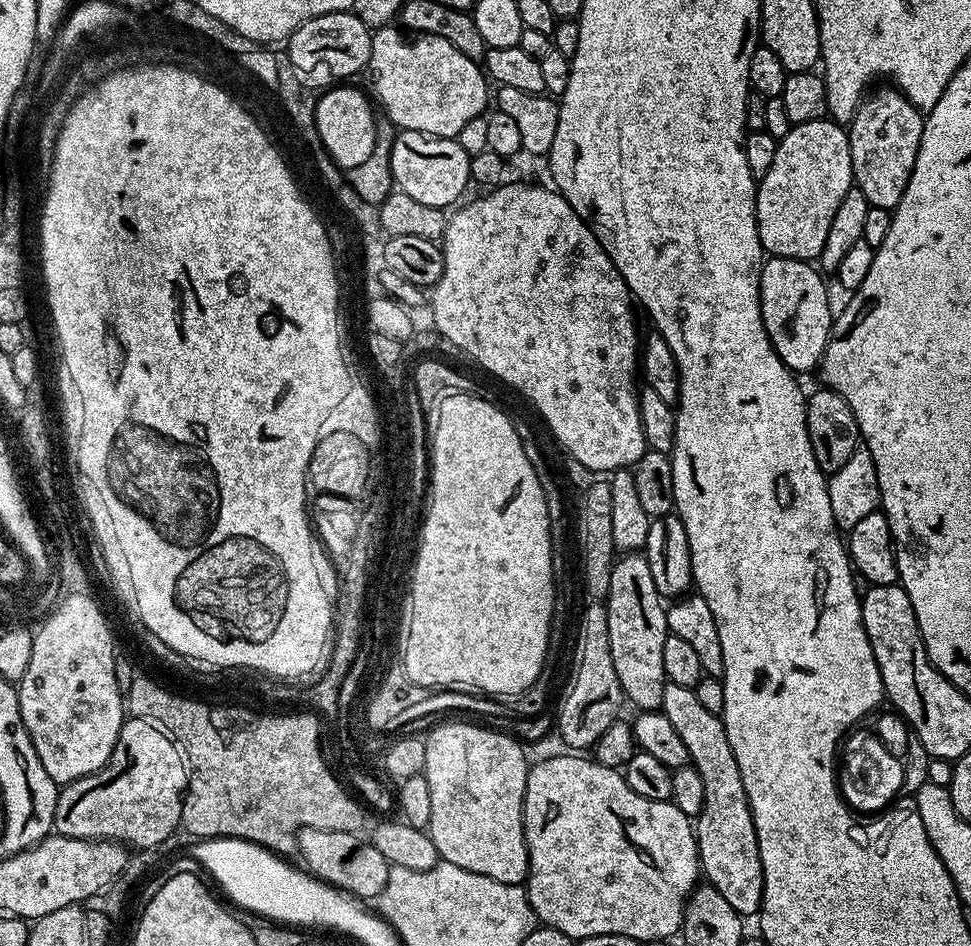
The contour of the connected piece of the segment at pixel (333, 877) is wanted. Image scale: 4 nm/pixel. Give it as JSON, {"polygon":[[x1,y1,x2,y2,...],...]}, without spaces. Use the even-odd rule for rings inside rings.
{"polygon":[[301,828,296,833,296,847,298,856,308,863,307,871,317,880,331,884,333,888,339,888,350,896,376,898,386,886,390,865,382,850,375,848,367,839,360,839,364,838,354,832]]}

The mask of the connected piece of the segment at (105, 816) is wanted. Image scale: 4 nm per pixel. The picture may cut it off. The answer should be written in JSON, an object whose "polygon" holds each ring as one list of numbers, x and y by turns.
{"polygon":[[125,719,118,742,102,770,86,778,63,785,56,797,55,831,79,840,110,840,139,850,154,847,181,827,184,793,190,784,190,772,177,741,163,727,145,720]]}

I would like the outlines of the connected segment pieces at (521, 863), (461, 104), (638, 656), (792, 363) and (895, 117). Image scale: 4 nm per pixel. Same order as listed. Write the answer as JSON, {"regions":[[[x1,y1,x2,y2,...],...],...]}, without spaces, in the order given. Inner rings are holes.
{"regions":[[[441,722,422,744,424,770,430,785,430,822,426,829,434,842,436,855,443,863,486,874,494,882,523,885,528,878,528,847,524,837,524,795,530,760,524,757,521,741,511,735,491,732,490,727,475,724]],[[396,26,377,28,372,32,367,71,372,72,372,84,376,87,376,96,380,99,381,106,384,107,381,108,383,115,397,129,405,132,424,132,427,136,456,138,459,137,462,126,466,126,466,122,474,118,484,116,489,107,487,104,490,104,489,81,486,79,485,69,477,61,466,58,466,54,454,50,450,42,437,36,409,34]],[[629,552,613,563,606,607,610,626,610,658,614,658,614,670,625,701,641,712,661,711,666,683,662,670,662,645,670,633,666,604,658,586,654,586,654,574,650,574,647,555]],[[768,256,763,261,758,277,760,313,766,334,782,362,793,373,808,372,819,365,832,333,834,311,828,301,825,277,806,260]],[[887,87,860,101,846,131,850,142,854,187,862,190,871,207,895,210,910,182,910,174,918,158,926,116,895,87]]]}

